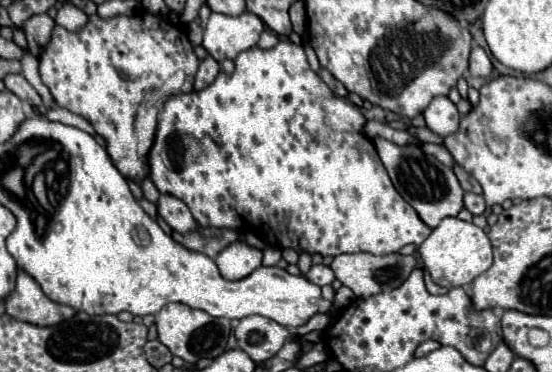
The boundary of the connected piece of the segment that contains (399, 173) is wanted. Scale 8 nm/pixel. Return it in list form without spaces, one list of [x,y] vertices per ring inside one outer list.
[[[375,137],[373,143],[395,189],[419,213],[421,221],[427,227],[433,229],[441,219],[457,217],[457,213],[463,209],[463,189],[451,167],[445,167],[431,155],[425,155],[419,147],[399,147],[381,137]]]

